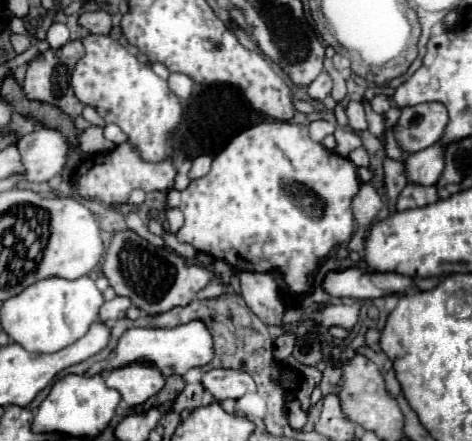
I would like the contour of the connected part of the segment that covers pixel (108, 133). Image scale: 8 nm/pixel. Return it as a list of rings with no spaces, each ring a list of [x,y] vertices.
[[[107,124],[105,126],[105,138],[111,140],[113,144],[123,144],[127,140],[127,134],[117,124]]]

